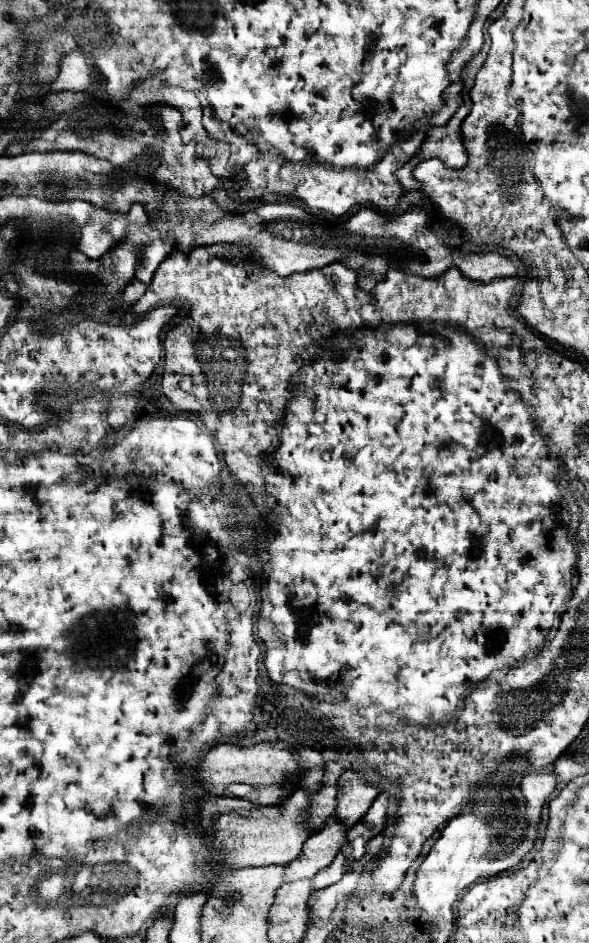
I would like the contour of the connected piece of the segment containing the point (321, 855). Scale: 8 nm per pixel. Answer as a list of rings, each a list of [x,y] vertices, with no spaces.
[[[330,817],[320,831],[314,831],[312,837],[304,841],[300,857],[296,857],[296,861],[290,861],[286,865],[284,881],[312,879],[320,869],[328,867],[338,855],[340,847],[344,845],[346,831],[348,829],[344,829],[344,825],[340,825],[338,819]]]

